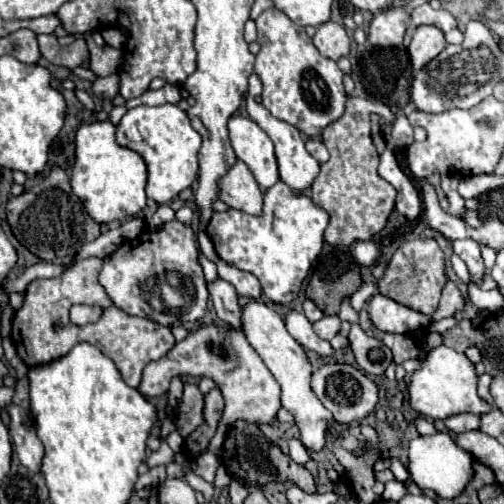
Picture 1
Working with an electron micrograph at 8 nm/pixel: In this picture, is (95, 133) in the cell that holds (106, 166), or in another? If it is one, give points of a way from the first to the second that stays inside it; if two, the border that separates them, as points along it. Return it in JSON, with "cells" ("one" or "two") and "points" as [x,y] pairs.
{"cells":"one","points":[[113,158]]}

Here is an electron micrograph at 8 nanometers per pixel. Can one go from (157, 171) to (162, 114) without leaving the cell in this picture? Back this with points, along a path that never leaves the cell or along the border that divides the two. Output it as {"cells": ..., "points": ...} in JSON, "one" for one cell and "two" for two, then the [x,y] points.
{"cells":"one","points":[[155,167],[159,158]]}

